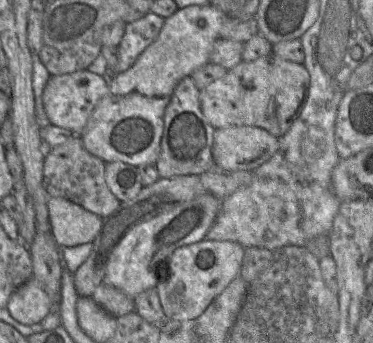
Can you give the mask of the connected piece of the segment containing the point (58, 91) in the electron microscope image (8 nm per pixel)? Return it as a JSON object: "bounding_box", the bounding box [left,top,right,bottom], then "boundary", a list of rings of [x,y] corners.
{"bounding_box":[42,69,109,135],"boundary":[[[87,69],[53,75],[46,83],[42,102],[50,125],[70,130],[80,135],[100,99],[108,92],[109,78],[92,73]]]}

